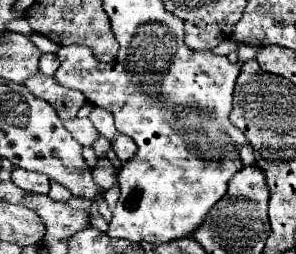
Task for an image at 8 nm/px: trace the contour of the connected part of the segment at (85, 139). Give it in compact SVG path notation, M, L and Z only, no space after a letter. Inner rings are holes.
M69 119L63 123L65 129L73 135L73 139L77 139L83 147L93 147L95 141L99 139L99 133L95 131L91 119Z

